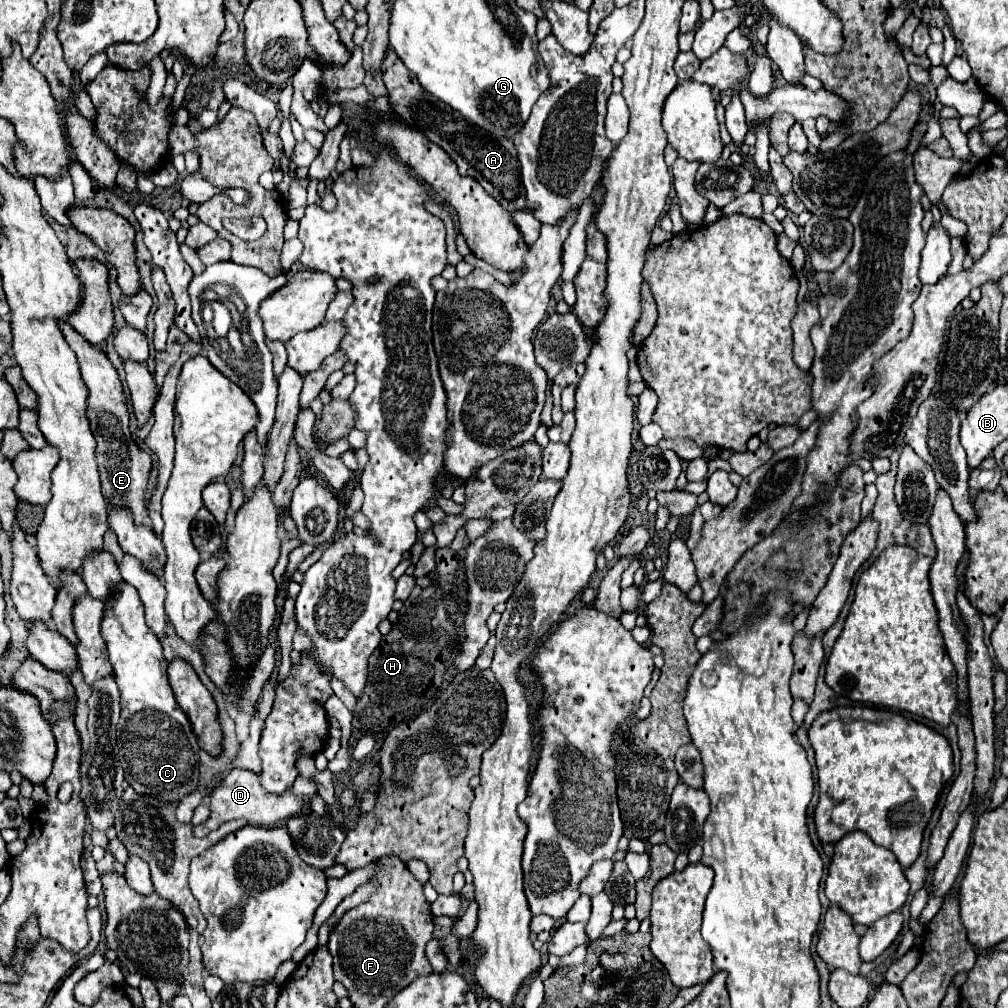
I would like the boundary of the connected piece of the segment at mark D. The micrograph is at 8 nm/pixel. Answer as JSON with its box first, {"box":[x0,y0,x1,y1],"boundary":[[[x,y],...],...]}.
{"box":[193,768,305,838],"boundary":[[[233,768],[223,780],[221,784],[211,792],[209,796],[209,810],[211,816],[207,818],[207,822],[199,824],[193,828],[193,836],[203,838],[207,836],[211,830],[219,828],[223,822],[229,822],[233,818],[247,818],[251,824],[255,826],[279,826],[283,820],[289,820],[291,816],[301,814],[305,802],[299,796],[293,796],[293,790],[289,788],[287,792],[283,792],[281,796],[277,794],[269,794],[265,788],[261,788],[259,784],[259,774],[253,774],[249,770],[241,770],[241,768]]]}

